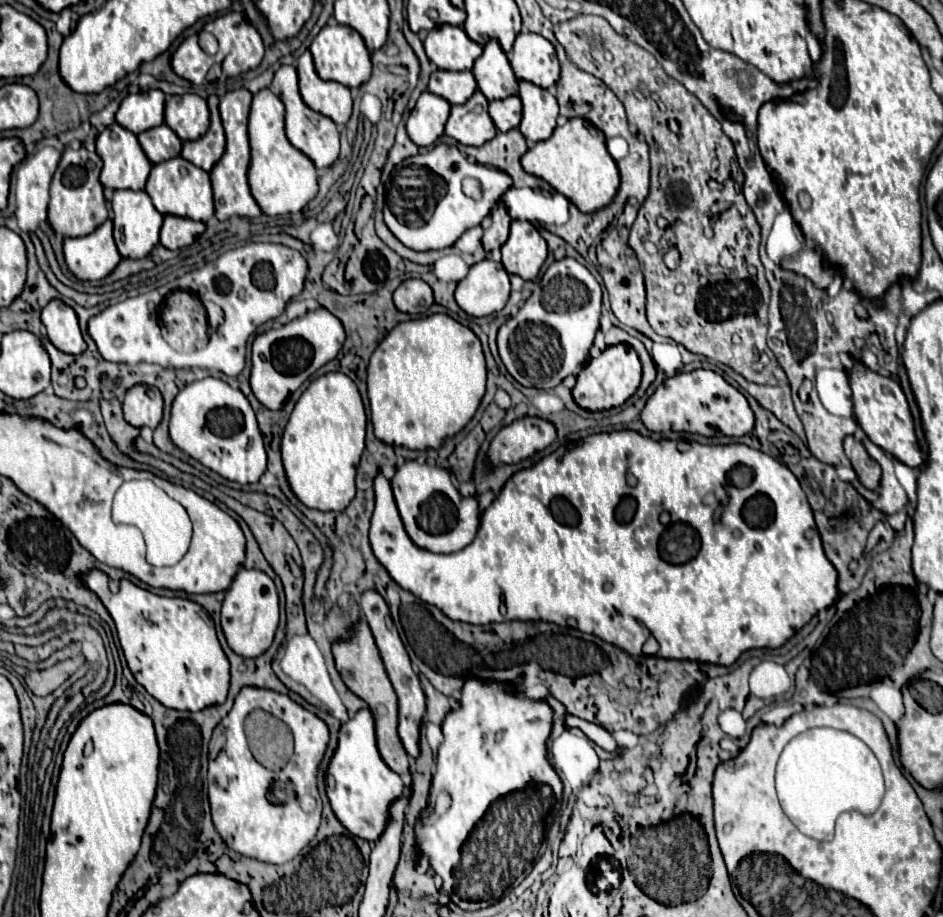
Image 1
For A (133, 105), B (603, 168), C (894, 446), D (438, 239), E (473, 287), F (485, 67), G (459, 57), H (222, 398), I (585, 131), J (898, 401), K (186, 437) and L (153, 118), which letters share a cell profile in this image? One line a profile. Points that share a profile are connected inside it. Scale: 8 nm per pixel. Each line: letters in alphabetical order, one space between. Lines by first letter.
A L
B I
C J
D
E
F
G
H K

